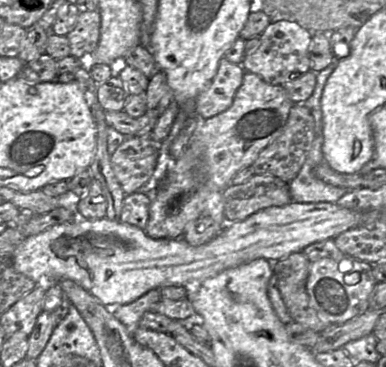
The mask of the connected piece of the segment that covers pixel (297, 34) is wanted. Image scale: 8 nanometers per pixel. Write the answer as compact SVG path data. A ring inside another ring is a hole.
M287 20L272 21L260 35L260 45L249 55L244 55L241 63L245 72L260 76L271 85L283 85L294 77L310 70L308 47L313 34L296 22Z

